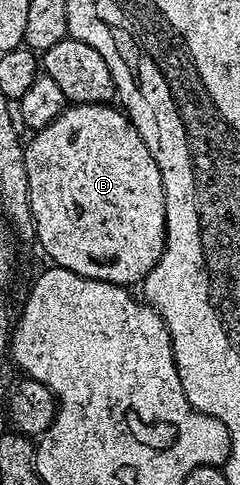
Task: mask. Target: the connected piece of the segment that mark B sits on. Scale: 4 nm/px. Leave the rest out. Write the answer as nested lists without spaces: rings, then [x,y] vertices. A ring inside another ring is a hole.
[[[69,104],[63,113],[46,127],[35,130],[27,138],[24,154],[26,155],[26,175],[30,175],[30,211],[34,211],[36,224],[36,241],[44,248],[51,264],[57,269],[74,271],[83,277],[109,281],[115,285],[136,287],[143,282],[144,276],[158,263],[164,250],[164,224],[166,223],[166,195],[162,187],[162,171],[158,163],[154,163],[154,155],[150,155],[150,147],[142,143],[142,135],[133,127],[128,114],[119,108],[107,105],[73,105]]]

